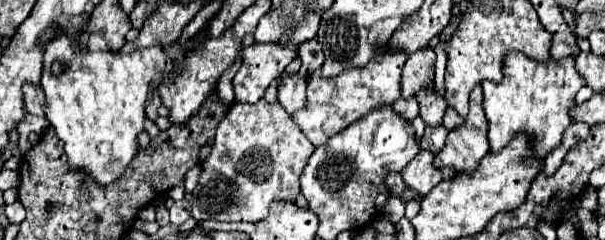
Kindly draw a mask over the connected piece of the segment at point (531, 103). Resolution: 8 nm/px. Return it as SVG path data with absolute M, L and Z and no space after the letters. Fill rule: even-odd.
M508 53L504 59L504 79L500 85L490 81L482 83L484 89L484 111L490 123L488 139L490 151L498 153L504 149L518 133L524 133L530 143L530 157L544 161L556 147L560 147L564 131L574 123L570 111L576 107L576 93L586 83L578 77L574 69L574 59L566 57L562 61L550 59L548 63L536 63L526 59L522 53Z

